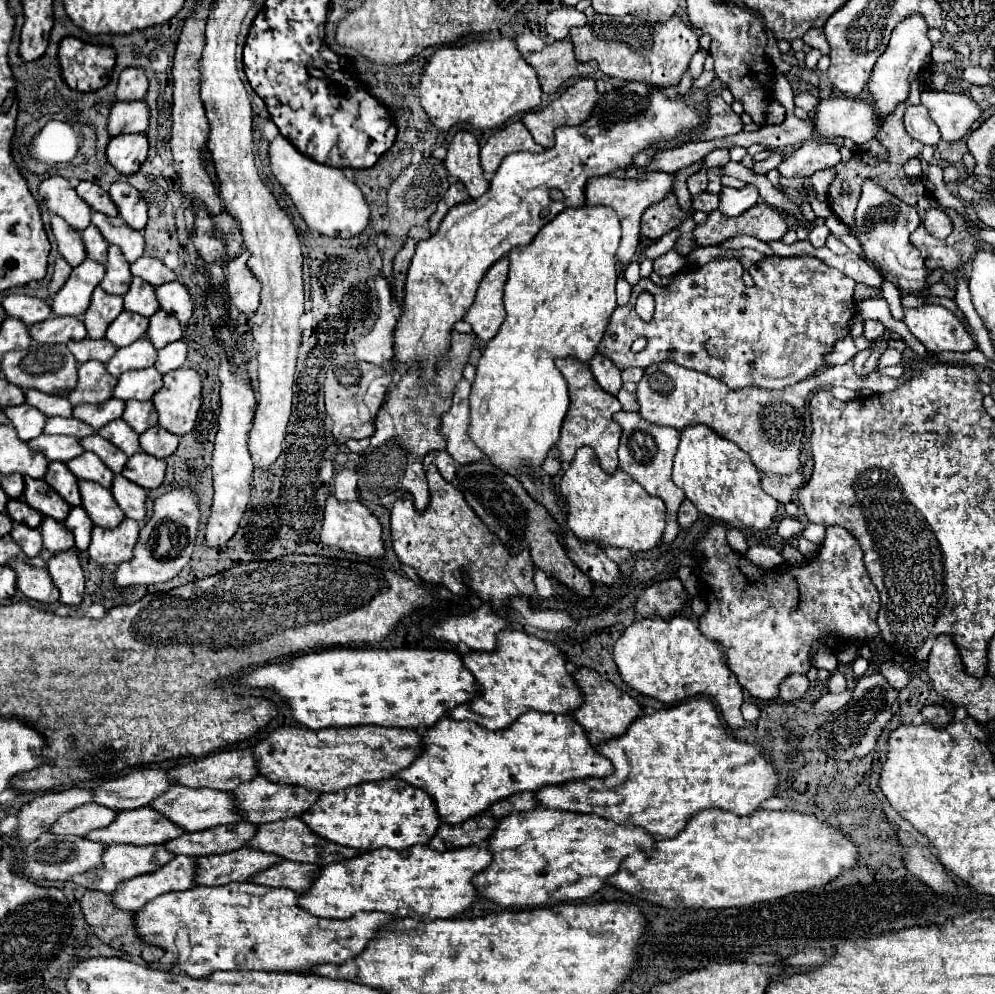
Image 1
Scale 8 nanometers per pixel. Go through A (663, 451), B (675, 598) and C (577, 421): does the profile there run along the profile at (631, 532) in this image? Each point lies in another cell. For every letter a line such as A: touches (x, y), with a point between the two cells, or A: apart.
A: touches (650, 494)
B: apart
C: touches (596, 456)

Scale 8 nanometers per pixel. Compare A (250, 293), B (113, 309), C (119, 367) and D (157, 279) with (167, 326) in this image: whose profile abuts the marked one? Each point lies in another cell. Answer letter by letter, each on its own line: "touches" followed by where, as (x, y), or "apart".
A: apart
B: apart
C: touches (151, 342)
D: apart

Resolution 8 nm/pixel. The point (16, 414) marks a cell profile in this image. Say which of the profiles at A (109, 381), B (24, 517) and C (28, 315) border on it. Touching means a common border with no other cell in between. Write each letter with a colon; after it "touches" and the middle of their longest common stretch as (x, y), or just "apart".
A: apart
B: apart
C: apart

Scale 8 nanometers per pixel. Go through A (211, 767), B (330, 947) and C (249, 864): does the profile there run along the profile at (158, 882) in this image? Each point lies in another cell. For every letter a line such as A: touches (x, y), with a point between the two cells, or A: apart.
A: apart
B: touches (163, 894)
C: touches (195, 872)

